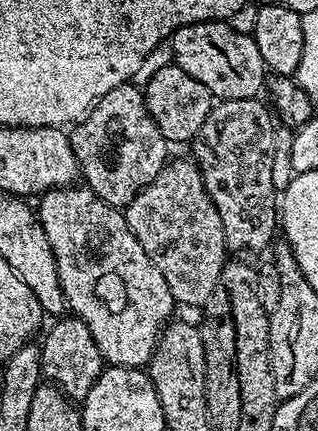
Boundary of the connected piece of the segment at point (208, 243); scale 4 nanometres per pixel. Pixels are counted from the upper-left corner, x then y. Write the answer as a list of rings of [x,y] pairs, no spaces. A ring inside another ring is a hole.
[[[189,157],[167,161],[161,172],[152,179],[149,186],[145,186],[130,205],[125,207],[126,223],[136,236],[140,248],[160,268],[160,276],[168,280],[168,288],[172,292],[175,303],[186,306],[205,307],[208,296],[212,296],[212,288],[216,288],[216,280],[220,280],[220,272],[226,267],[228,249],[225,244],[225,230],[221,224],[220,214],[214,207],[205,190],[201,169]]]

